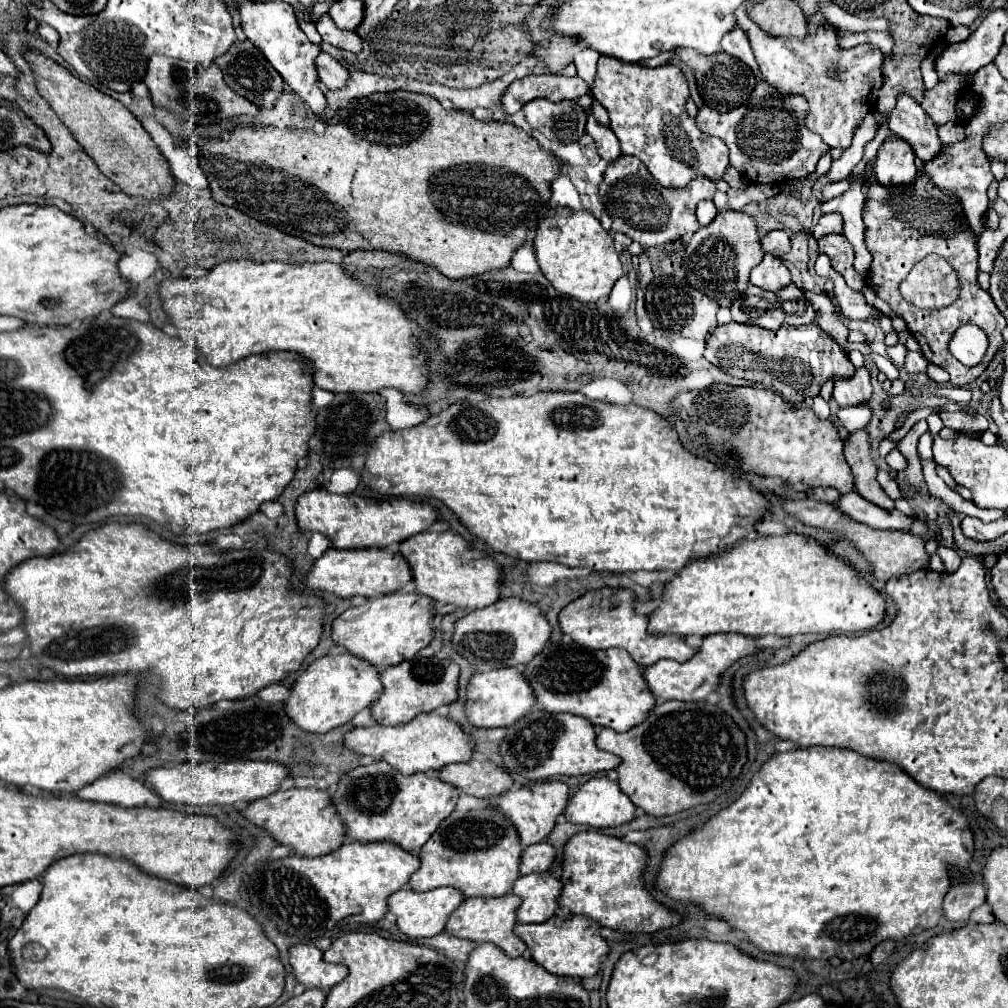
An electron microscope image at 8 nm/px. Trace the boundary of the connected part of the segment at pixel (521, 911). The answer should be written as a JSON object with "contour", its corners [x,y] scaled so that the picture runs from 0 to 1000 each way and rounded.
{"contour":[[[545,865],[515,869],[509,879],[509,887],[517,891],[517,899],[513,901],[513,915],[541,915],[551,909],[555,885],[557,875]]]}

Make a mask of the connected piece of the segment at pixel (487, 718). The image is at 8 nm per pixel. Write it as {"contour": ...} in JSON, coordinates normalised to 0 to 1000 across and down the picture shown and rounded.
{"contour":[[[509,663],[485,665],[477,669],[469,669],[463,679],[463,696],[461,708],[463,716],[473,722],[495,722],[511,718],[521,706],[529,702],[529,687],[525,687],[525,679],[517,675],[517,667]]]}

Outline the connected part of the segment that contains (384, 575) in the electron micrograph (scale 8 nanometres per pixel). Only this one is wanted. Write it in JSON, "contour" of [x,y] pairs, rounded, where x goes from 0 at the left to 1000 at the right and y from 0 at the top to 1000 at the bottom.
{"contour":[[[326,544],[318,554],[313,556],[311,563],[301,571],[301,581],[307,585],[318,585],[332,589],[334,593],[374,593],[380,589],[388,589],[400,583],[408,575],[408,563],[394,548],[364,544],[364,546],[342,546],[334,548],[334,544]]]}

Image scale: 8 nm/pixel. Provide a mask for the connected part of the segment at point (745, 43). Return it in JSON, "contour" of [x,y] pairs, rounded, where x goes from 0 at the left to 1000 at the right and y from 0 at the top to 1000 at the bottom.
{"contour":[[[727,28],[727,32],[721,32],[721,34],[717,36],[717,40],[715,40],[715,48],[717,48],[719,52],[723,52],[725,56],[731,56],[733,60],[737,60],[737,62],[747,69],[747,73],[749,73],[751,79],[757,77],[757,75],[755,75],[755,69],[753,69],[753,65],[751,65],[751,62],[749,62],[749,54],[747,54],[747,50],[745,50],[743,38],[741,38],[741,34],[739,34],[735,28]]]}

